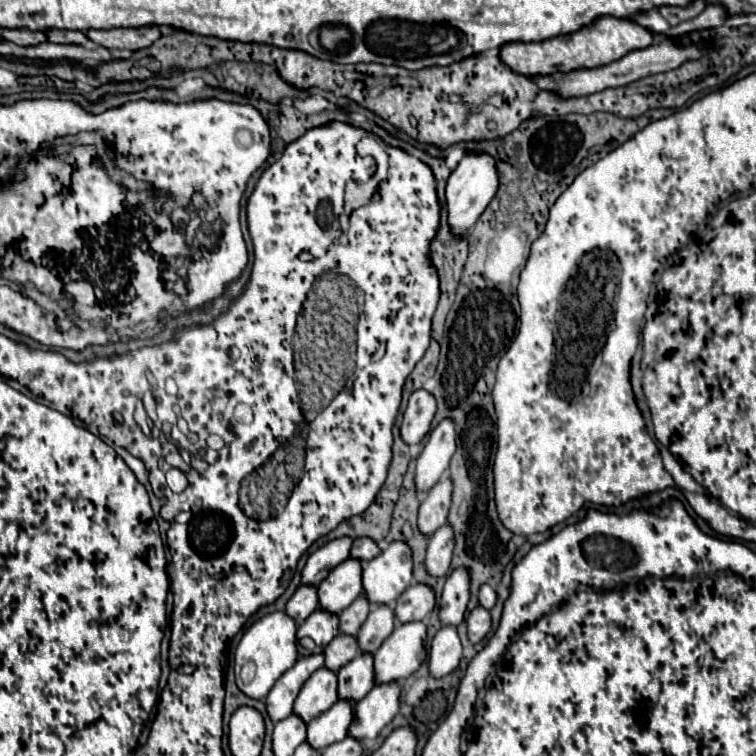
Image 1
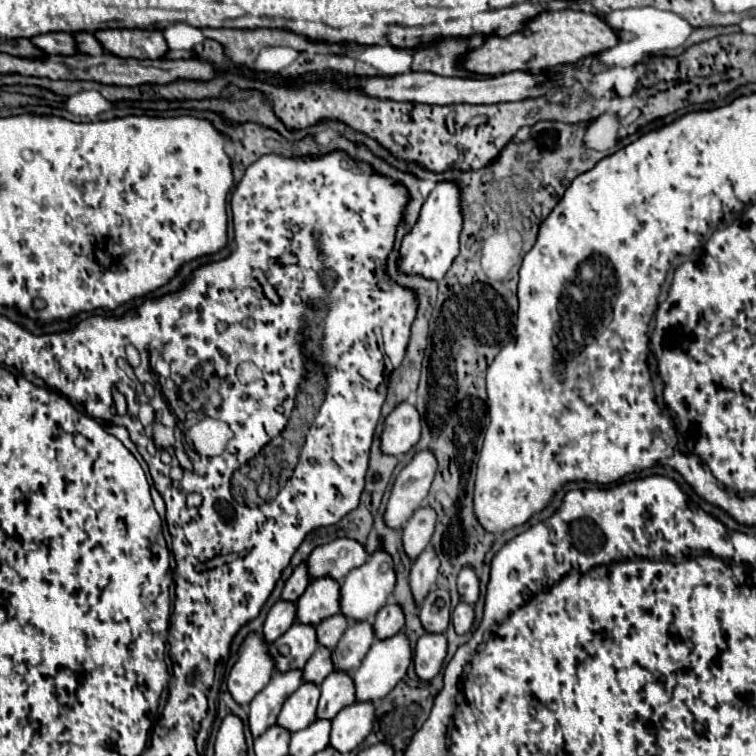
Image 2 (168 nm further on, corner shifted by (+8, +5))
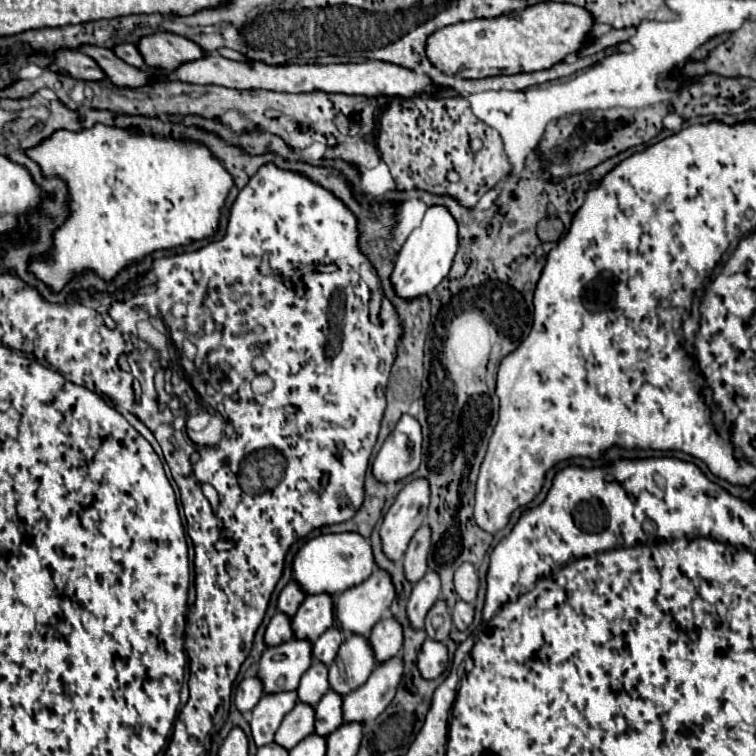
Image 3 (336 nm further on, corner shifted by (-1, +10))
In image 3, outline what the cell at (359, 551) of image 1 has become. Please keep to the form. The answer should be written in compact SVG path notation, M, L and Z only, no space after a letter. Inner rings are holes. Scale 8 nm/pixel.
M357 532L321 534L309 538L293 558L293 580L307 596L313 594L339 594L361 584L373 572L373 552L367 538Z

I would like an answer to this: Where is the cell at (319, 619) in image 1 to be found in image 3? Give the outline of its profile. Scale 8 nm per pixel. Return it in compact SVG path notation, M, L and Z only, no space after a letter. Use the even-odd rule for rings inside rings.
M293 638L281 646L267 648L259 660L255 676L261 678L265 694L295 690L311 662L311 644L307 640ZM275 654L283 654L283 660L275 662Z

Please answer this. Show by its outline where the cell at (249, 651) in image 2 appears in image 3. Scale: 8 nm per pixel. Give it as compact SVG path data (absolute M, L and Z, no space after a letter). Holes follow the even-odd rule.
M247 678L237 686L235 692L235 706L241 714L251 712L255 708L255 704L261 700L263 696L263 686L257 678Z

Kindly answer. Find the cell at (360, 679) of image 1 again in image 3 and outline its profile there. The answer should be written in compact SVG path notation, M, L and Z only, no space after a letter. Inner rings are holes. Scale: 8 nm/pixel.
M329 690L325 698L315 706L315 734L317 736L329 736L333 730L341 726L341 702L343 698Z

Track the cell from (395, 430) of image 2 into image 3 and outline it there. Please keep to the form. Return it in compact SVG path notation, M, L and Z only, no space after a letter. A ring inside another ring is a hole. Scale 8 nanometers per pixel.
M403 416L371 466L373 478L381 484L399 482L411 476L421 462L421 426L415 418Z

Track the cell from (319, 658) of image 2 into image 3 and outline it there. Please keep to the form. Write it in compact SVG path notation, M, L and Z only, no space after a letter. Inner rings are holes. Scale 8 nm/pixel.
M321 662L311 664L311 668L301 676L297 696L299 702L305 702L309 706L317 706L317 702L323 698L323 694L329 690L327 680L327 666Z

